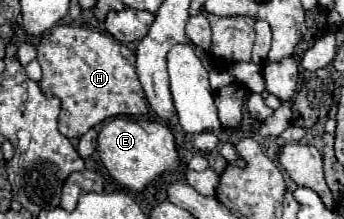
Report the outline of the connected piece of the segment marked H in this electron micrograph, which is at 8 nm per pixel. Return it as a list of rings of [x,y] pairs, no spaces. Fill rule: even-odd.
[[[59,24],[41,38],[37,62],[43,68],[41,90],[61,101],[58,129],[67,138],[79,138],[111,116],[147,114],[145,94],[135,72],[135,54],[109,34]]]

